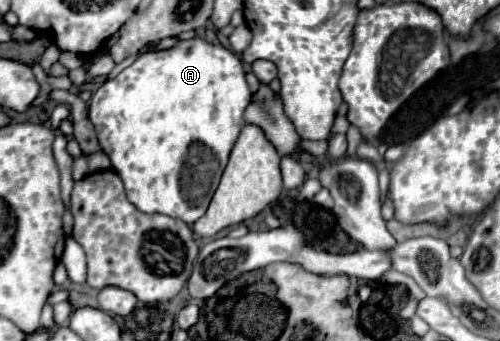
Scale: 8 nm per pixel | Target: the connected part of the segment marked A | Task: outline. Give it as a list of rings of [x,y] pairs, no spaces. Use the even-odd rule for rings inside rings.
[[[194,37],[188,41],[178,41],[166,51],[144,53],[114,81],[102,83],[90,101],[90,121],[96,127],[102,151],[110,157],[114,171],[124,181],[130,203],[134,203],[144,213],[164,213],[192,225],[206,213],[206,207],[228,163],[228,155],[244,125],[244,111],[250,101],[252,93],[246,83],[242,61],[220,43],[214,45],[200,37]],[[200,141],[204,141],[204,185],[188,185],[186,197],[180,183],[184,157],[188,155],[190,145]],[[210,167],[214,167],[212,189],[208,181]]]

